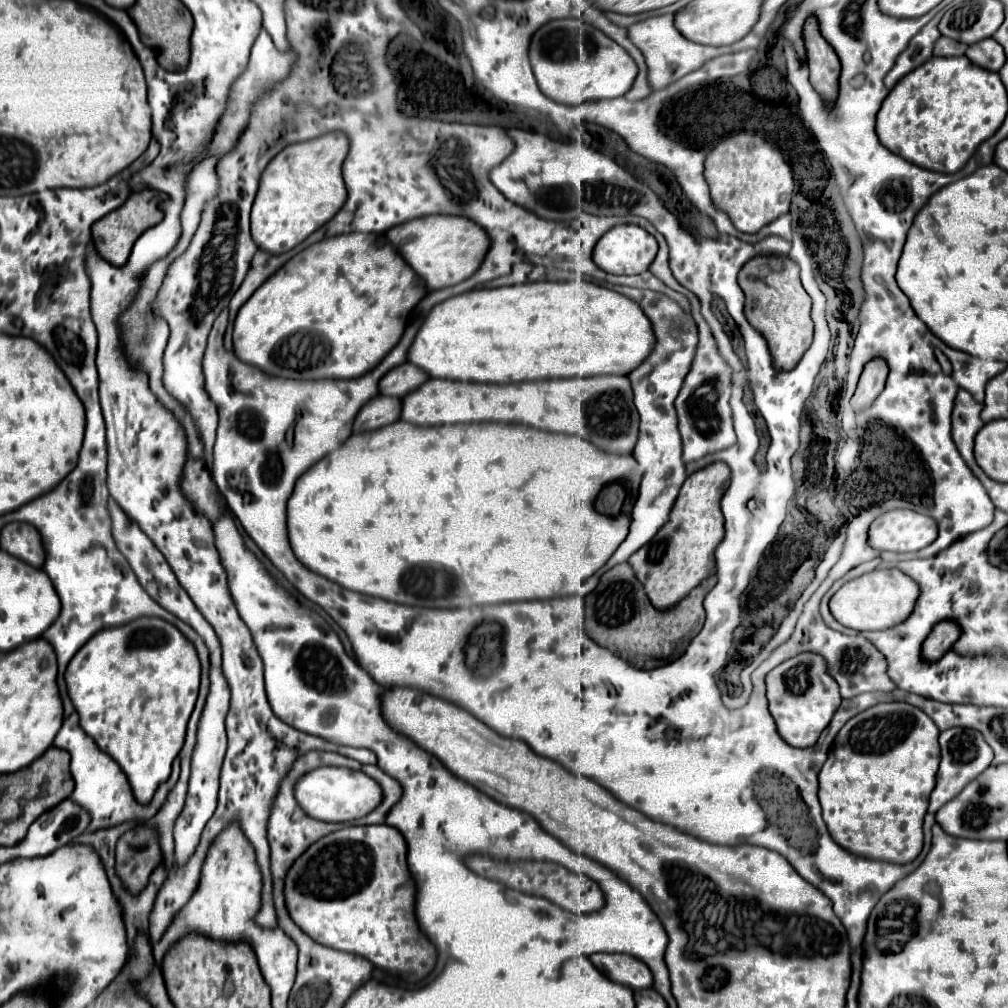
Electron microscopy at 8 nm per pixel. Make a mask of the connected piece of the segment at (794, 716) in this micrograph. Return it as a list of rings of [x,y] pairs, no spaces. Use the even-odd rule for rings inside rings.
[[[798,654],[798,658],[790,658],[776,666],[766,676],[766,688],[768,708],[776,722],[776,730],[782,740],[794,748],[814,746],[842,702],[838,684],[828,674],[824,658],[818,654]]]

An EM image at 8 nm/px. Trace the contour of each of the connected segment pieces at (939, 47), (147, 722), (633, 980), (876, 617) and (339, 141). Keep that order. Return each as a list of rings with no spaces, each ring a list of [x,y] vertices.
[[[940,36],[934,44],[934,56],[962,56],[966,52],[966,44],[962,42],[956,42],[952,38],[946,38],[946,36]]]
[[[142,616],[124,626],[112,626],[96,632],[72,658],[64,680],[68,696],[80,716],[82,730],[122,768],[136,802],[148,804],[158,786],[170,776],[172,762],[184,746],[186,724],[198,698],[200,660],[192,642],[166,620]]]
[[[592,954],[588,956],[590,962],[608,978],[612,978],[618,984],[630,986],[630,988],[648,988],[652,986],[652,972],[644,962],[638,958],[632,958],[630,954]]]
[[[896,568],[872,570],[868,574],[862,574],[846,582],[830,598],[830,612],[846,628],[854,628],[860,632],[862,630],[886,630],[886,628],[892,628],[904,622],[904,618],[908,618],[918,594],[920,594],[920,588],[912,582],[912,578],[908,578],[900,570]]]
[[[332,132],[302,144],[284,148],[264,170],[252,206],[252,240],[262,252],[284,254],[322,228],[346,202],[342,162],[348,154],[348,138]]]

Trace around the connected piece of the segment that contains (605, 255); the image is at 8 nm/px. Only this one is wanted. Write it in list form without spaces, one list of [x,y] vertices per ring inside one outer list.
[[[634,224],[610,228],[594,246],[594,264],[608,274],[642,274],[658,252],[656,238]]]

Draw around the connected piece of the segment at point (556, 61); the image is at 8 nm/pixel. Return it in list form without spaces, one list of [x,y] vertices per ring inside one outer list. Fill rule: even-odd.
[[[552,20],[536,30],[530,42],[530,66],[540,90],[560,104],[584,104],[590,100],[604,100],[624,96],[638,68],[622,46],[612,42],[602,30],[578,20]]]

